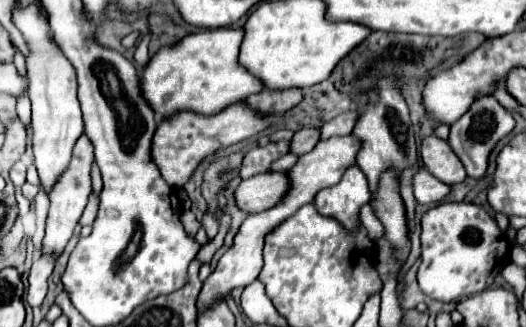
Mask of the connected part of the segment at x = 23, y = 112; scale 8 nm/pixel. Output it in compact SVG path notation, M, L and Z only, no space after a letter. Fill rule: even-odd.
M28 92L20 94L16 100L18 100L18 116L28 126L30 124L30 100L28 100Z

